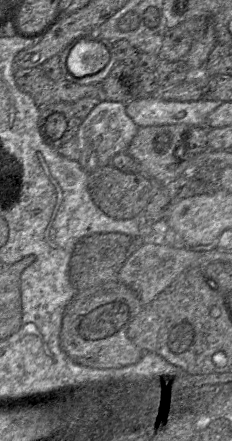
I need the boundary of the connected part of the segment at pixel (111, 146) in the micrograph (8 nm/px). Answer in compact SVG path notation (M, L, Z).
M102 99L83 119L76 138L81 154L78 162L86 172L92 172L100 167L110 165L116 154L126 152L129 147L137 133L138 126L127 115L125 106L126 102Z

